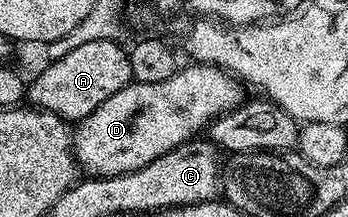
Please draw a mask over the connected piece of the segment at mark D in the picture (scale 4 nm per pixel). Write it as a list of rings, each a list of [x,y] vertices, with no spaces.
[[[189,63],[189,66],[178,68],[171,79],[163,79],[163,83],[139,83],[133,81],[124,85],[111,99],[106,99],[102,105],[95,107],[91,115],[82,121],[76,122],[72,130],[73,156],[77,164],[90,177],[114,177],[131,171],[139,171],[139,167],[147,167],[159,155],[167,155],[175,147],[184,145],[185,142],[194,140],[197,133],[208,127],[219,115],[237,108],[242,104],[242,82],[215,65]]]

